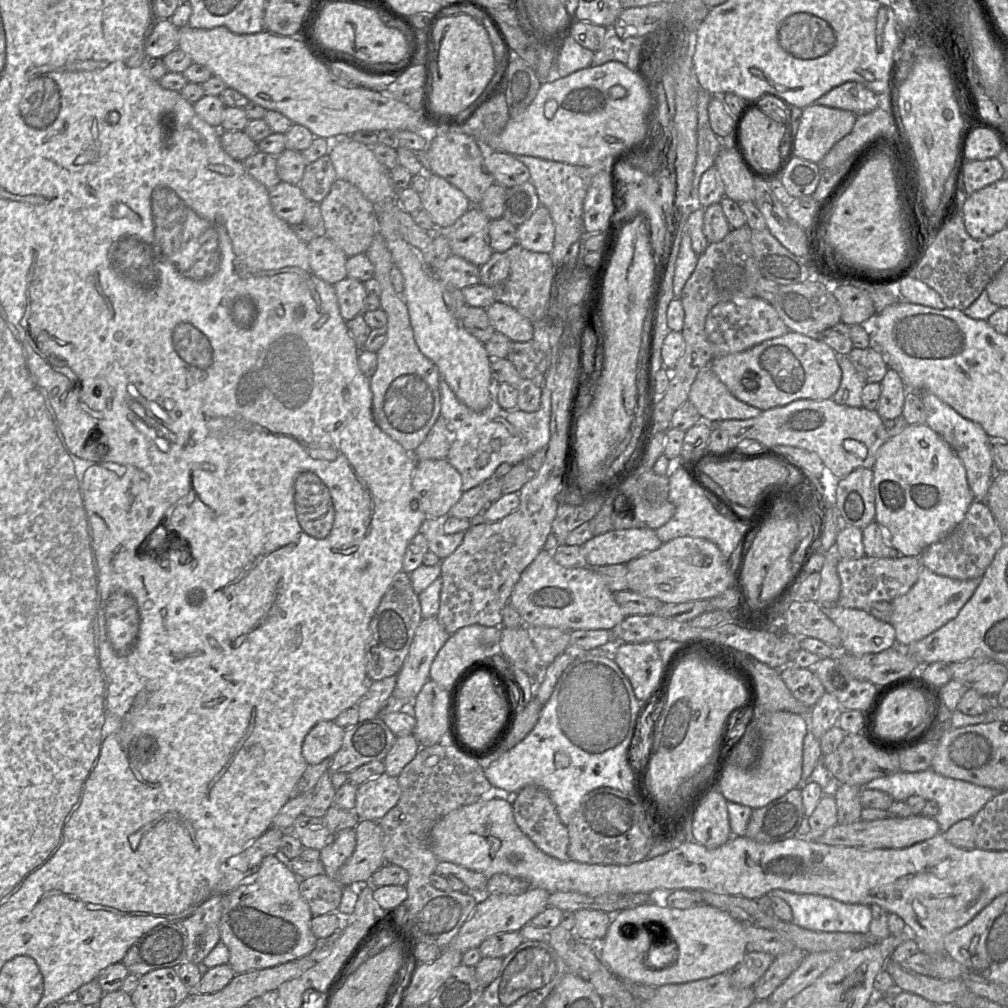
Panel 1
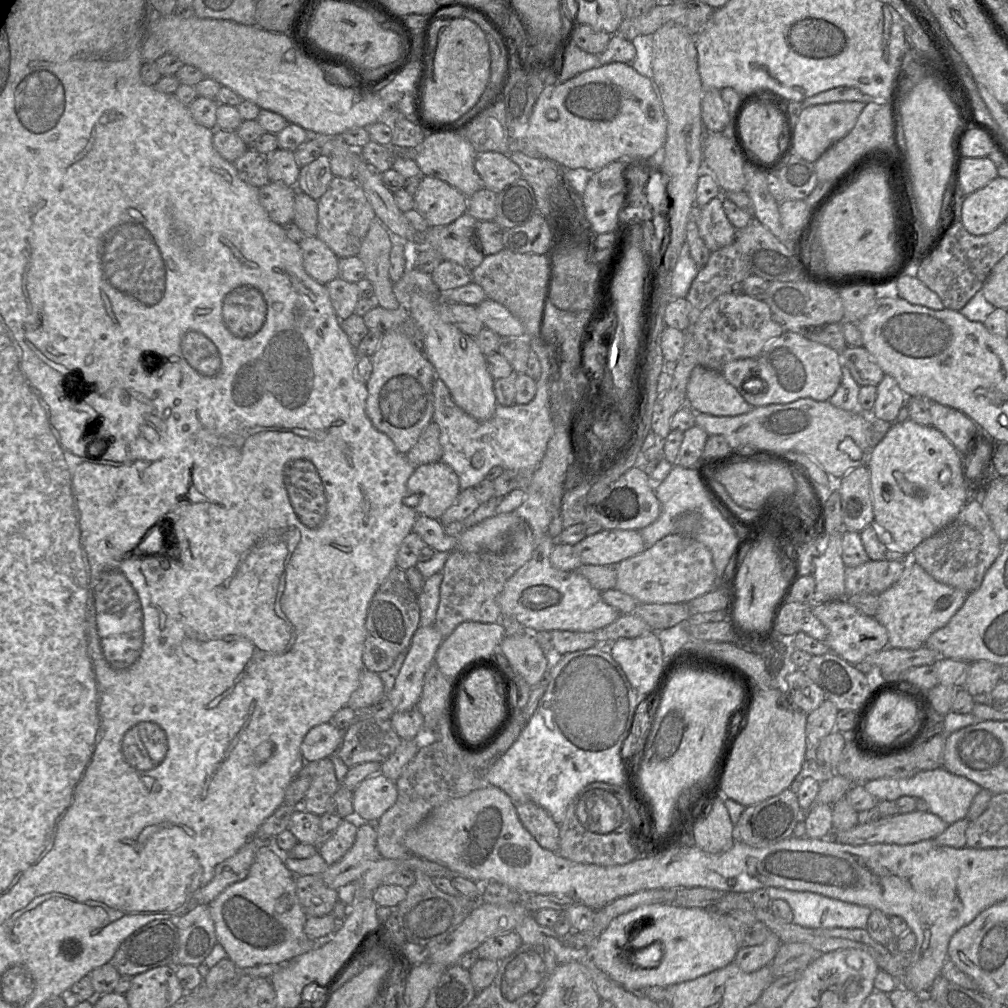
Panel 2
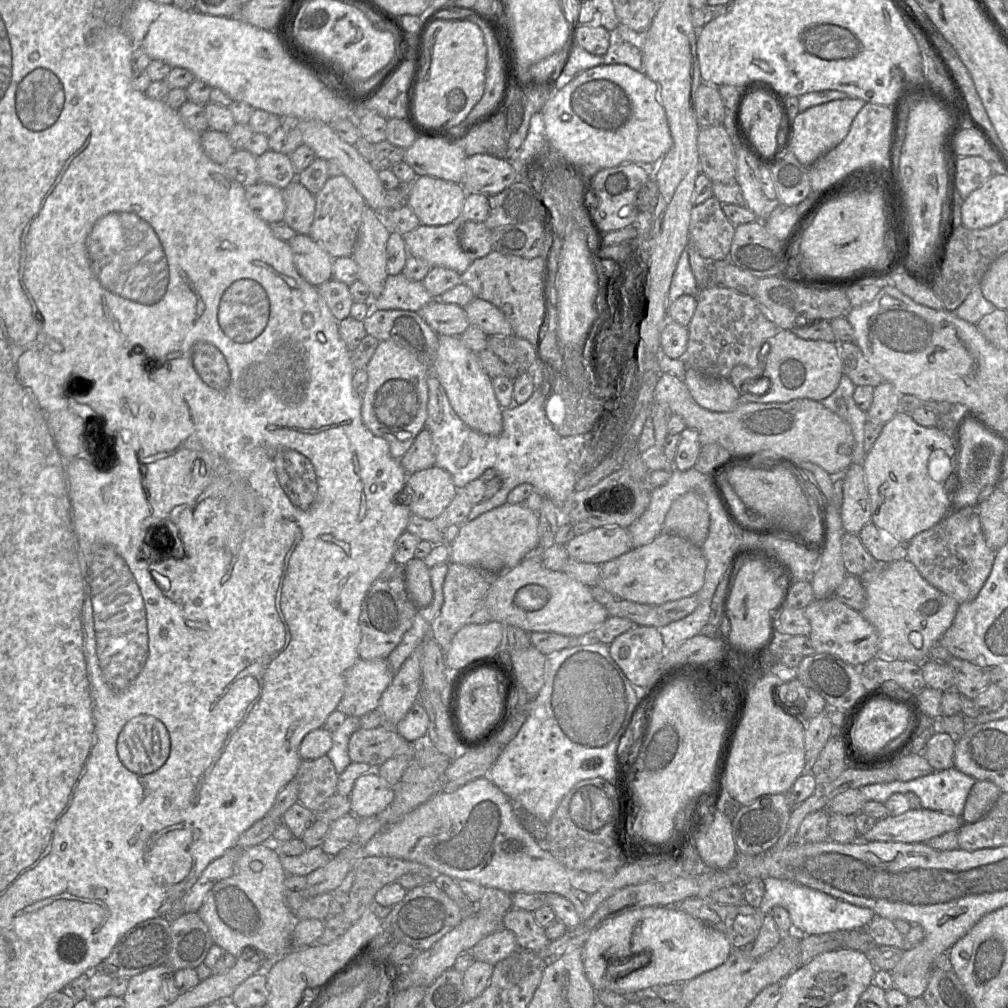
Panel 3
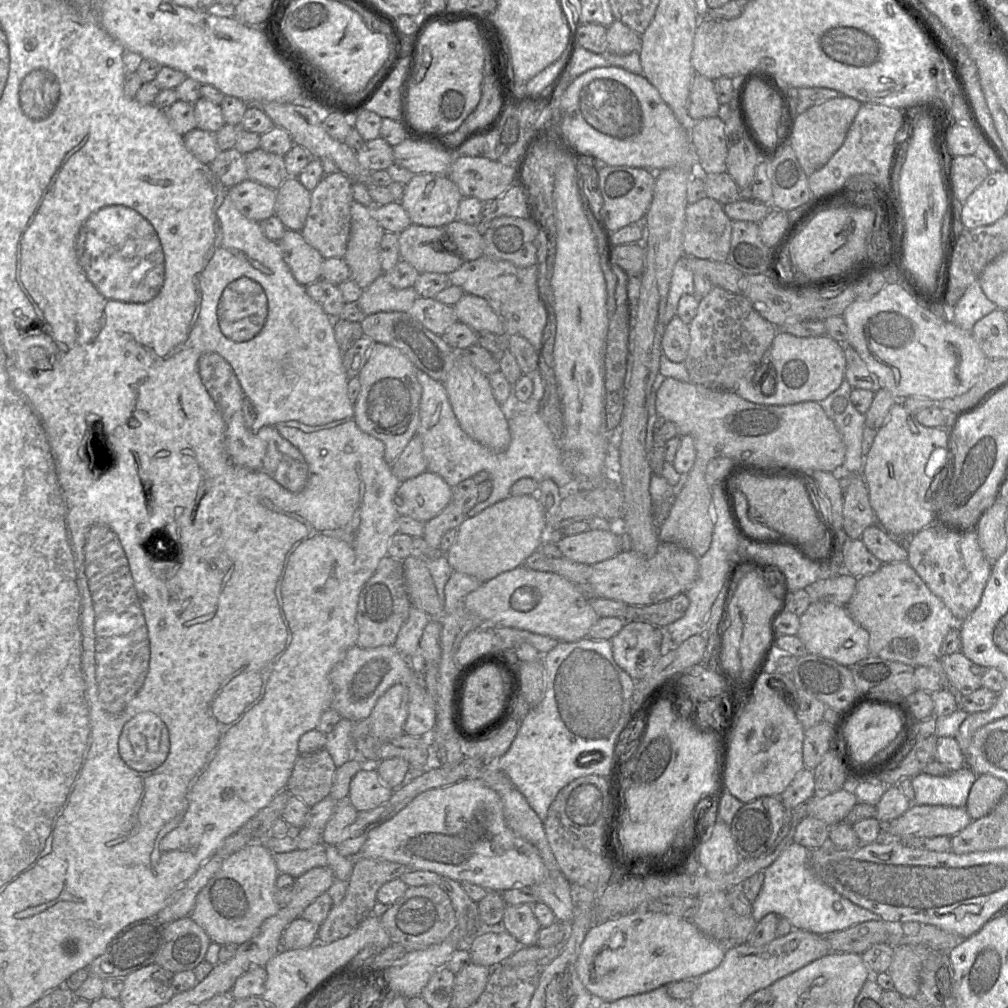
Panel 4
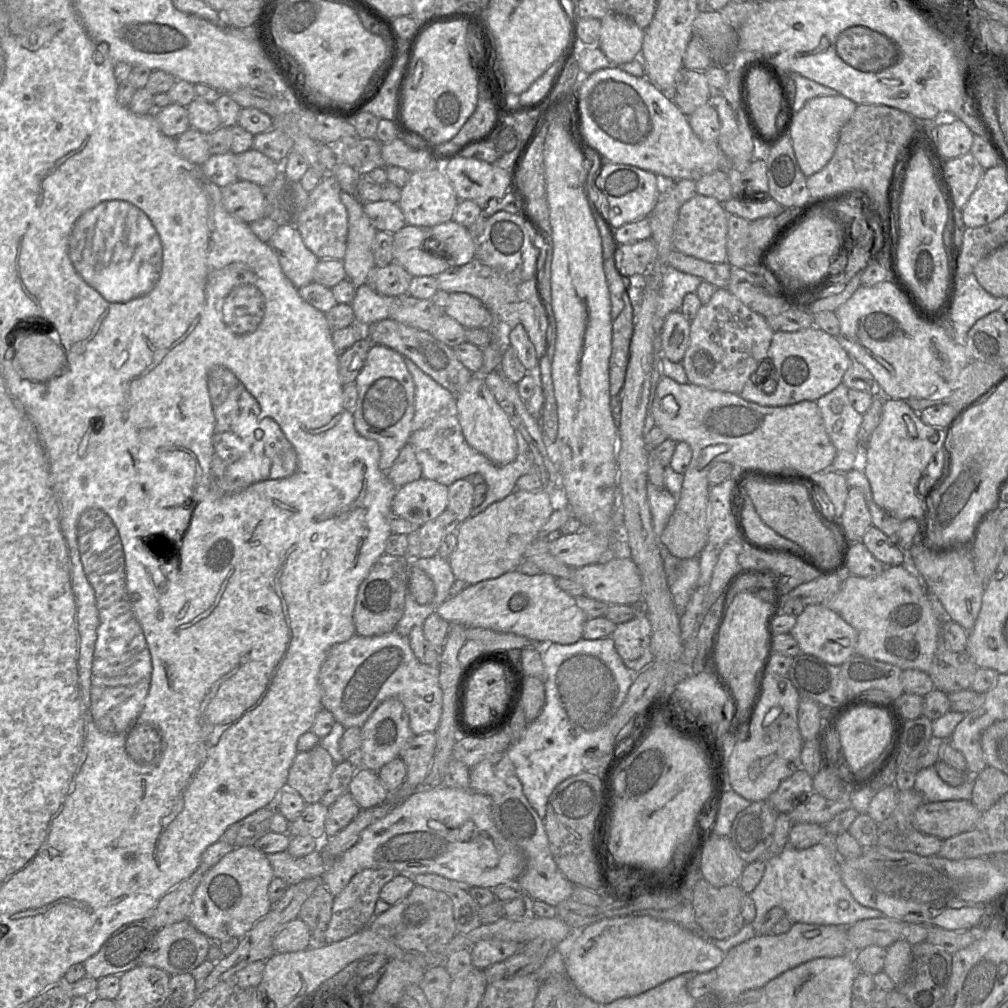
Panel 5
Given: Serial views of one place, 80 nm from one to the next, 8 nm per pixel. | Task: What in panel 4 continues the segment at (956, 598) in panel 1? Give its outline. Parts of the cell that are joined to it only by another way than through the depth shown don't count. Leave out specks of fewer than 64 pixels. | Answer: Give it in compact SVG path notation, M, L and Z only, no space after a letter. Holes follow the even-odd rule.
M908 562L884 563L869 575L857 578L854 594L845 606L850 616L869 634L870 656L912 667L925 666L943 676L941 644L949 630L959 626L943 601L934 595Z

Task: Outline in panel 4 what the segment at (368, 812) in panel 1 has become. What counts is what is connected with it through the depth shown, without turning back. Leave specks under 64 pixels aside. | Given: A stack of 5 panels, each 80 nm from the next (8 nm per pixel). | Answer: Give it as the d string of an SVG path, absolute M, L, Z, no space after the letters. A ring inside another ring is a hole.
M367 766L352 778L347 800L358 812L370 811L387 802L393 792L383 783L375 766Z

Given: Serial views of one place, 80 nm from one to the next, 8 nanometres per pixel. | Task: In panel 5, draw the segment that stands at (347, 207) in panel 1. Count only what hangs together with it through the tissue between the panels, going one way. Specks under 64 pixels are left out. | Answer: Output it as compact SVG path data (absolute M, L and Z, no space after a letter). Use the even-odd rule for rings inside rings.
M330 172L309 193L304 210L295 220L305 246L320 260L343 260L346 253L348 235L348 214L340 199L341 187L336 177Z

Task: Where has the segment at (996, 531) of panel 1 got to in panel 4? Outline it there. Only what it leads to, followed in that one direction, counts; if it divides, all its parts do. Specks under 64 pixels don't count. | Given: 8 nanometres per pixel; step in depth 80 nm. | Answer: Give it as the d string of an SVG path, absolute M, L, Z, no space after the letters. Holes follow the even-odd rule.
M933 522L909 537L907 551L907 562L929 590L943 601L955 621L965 620L979 605L992 572L992 565L980 548L977 531L960 535L938 527Z

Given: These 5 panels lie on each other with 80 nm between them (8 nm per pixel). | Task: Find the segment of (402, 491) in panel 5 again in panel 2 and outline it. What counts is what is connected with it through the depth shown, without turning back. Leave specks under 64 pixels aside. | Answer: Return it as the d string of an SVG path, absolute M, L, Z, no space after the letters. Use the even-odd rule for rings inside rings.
M442 461L416 467L407 481L407 489L404 504L418 515L433 519L439 519L461 491L457 474ZM412 495L417 497L415 504L411 502Z

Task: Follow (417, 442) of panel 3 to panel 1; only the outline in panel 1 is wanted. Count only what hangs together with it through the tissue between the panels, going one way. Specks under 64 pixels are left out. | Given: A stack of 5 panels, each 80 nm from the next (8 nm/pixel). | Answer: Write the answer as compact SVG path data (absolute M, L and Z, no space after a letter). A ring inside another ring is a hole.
M438 417L424 441L410 453L415 460L446 459L451 446L451 434L443 417Z

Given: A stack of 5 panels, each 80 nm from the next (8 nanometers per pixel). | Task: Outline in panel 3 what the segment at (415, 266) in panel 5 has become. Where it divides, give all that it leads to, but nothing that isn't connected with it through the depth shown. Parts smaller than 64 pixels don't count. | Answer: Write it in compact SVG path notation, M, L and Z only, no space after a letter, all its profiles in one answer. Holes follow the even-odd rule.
M461 216L442 226L419 225L403 235L408 255L424 260L431 267L445 267L462 274L474 261L460 245L460 227L465 221L468 220L464 220Z

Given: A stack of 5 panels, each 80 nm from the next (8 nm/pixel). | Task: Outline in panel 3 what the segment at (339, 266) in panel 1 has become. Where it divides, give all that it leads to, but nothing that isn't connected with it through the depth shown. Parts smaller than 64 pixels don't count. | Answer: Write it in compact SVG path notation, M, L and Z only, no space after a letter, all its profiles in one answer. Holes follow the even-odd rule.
M298 234L287 241L294 265L300 276L309 284L318 287L332 275L333 258L309 235Z

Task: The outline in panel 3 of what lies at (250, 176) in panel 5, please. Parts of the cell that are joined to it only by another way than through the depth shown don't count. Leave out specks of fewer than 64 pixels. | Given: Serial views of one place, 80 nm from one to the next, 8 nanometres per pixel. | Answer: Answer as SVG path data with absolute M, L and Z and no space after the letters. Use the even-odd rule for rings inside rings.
M268 150L257 157L257 164L259 181L279 189L296 179L296 170L289 155Z

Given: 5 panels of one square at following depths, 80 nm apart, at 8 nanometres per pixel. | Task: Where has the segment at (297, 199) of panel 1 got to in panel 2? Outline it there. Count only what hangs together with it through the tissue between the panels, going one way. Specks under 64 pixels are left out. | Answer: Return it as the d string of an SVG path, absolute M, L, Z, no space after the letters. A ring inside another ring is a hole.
M269 182L258 188L259 201L270 219L283 225L293 222L296 187Z

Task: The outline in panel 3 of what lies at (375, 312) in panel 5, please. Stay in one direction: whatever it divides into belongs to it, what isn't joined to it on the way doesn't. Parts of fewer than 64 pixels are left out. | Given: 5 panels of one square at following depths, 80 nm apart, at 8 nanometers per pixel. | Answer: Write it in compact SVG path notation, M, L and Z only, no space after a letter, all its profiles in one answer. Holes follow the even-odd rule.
M402 273L388 275L380 296L369 301L371 310L418 311L435 298L422 281L411 281Z

